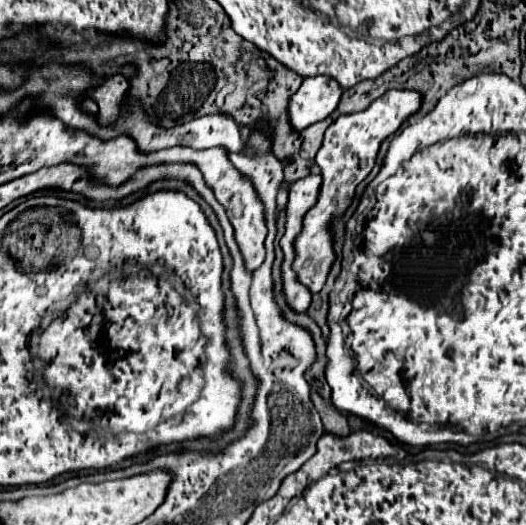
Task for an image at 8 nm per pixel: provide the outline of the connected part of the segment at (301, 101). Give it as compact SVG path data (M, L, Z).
M306 77L300 89L288 99L288 121L292 129L302 131L326 119L336 109L340 95L340 85L330 77Z

